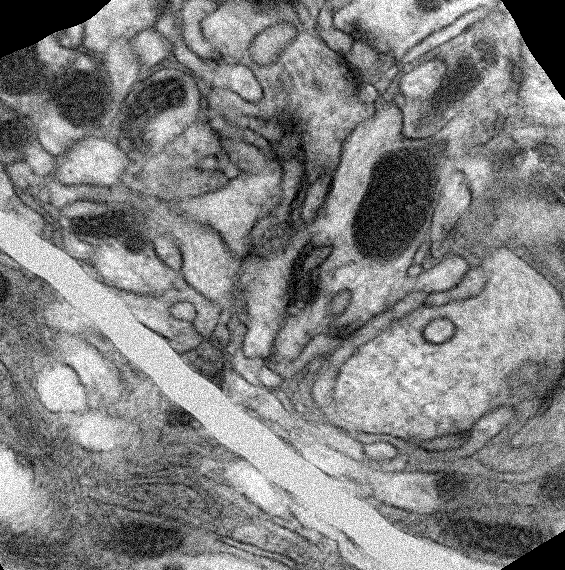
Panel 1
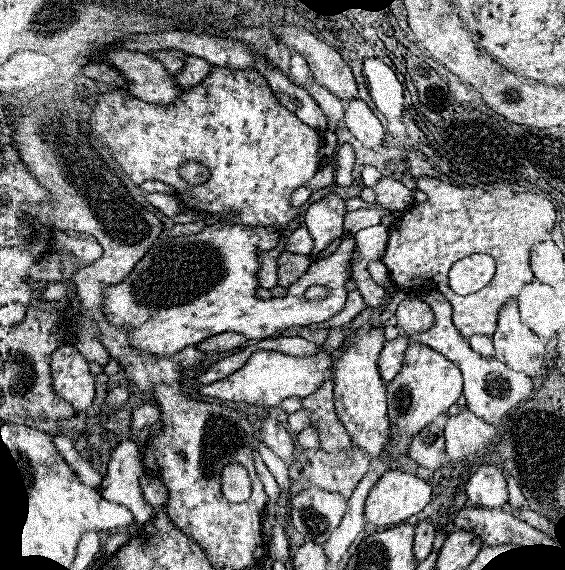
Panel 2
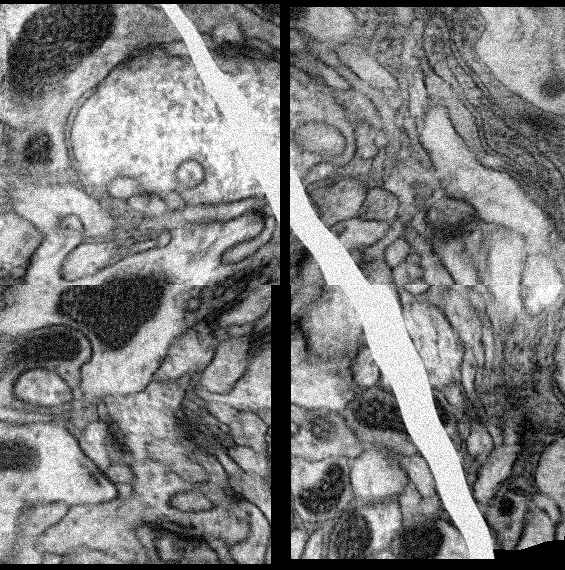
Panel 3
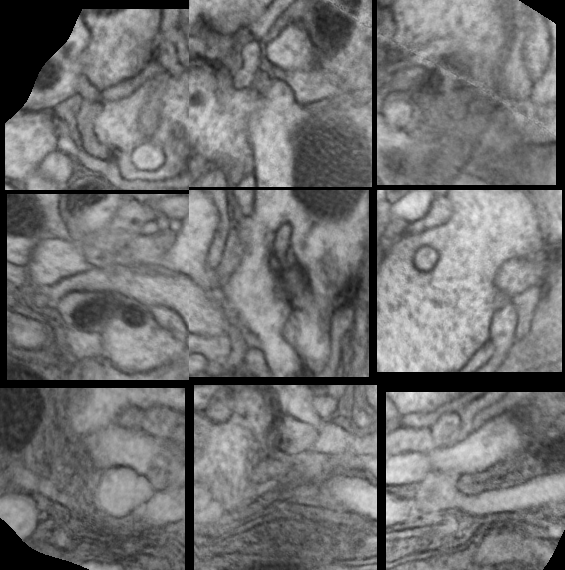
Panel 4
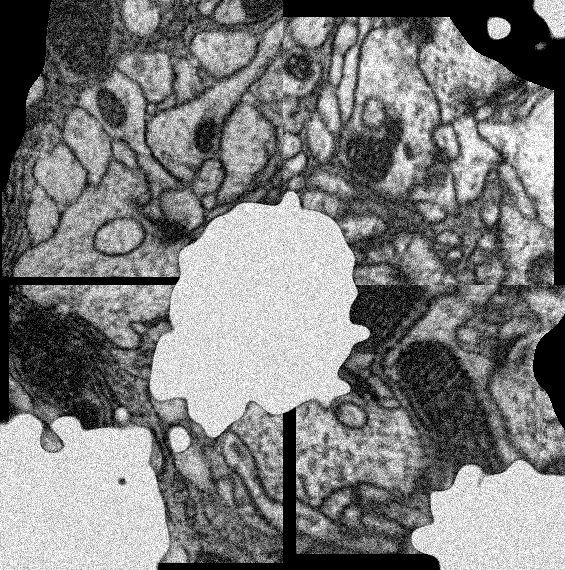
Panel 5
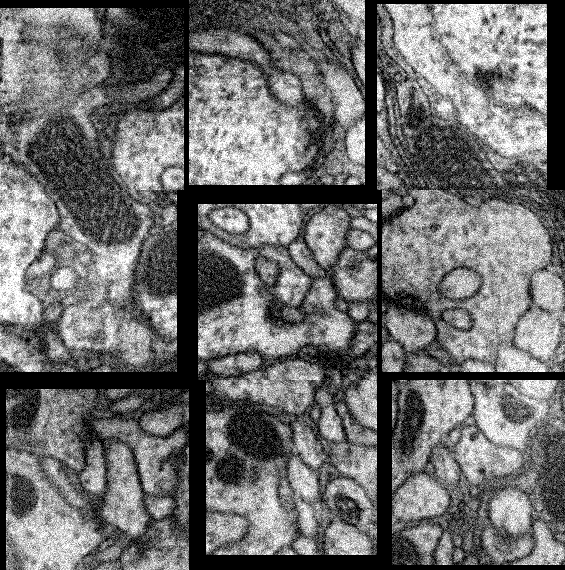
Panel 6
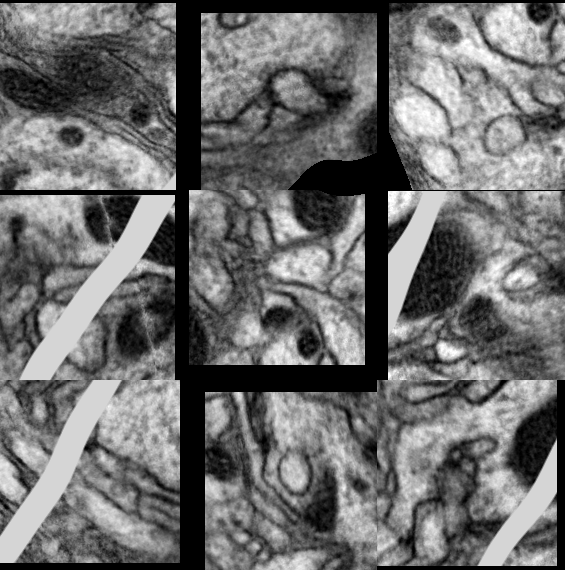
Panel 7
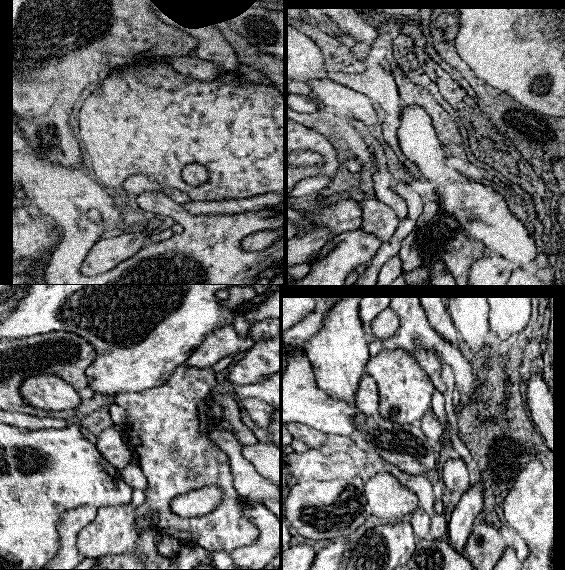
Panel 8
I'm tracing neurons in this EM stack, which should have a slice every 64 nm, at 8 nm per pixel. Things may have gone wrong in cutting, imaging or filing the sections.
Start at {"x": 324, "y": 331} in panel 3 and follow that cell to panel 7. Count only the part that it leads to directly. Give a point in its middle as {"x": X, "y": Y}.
{"x": 350, "y": 344}

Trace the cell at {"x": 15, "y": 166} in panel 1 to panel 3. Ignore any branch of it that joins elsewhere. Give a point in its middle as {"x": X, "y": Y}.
{"x": 429, "y": 507}

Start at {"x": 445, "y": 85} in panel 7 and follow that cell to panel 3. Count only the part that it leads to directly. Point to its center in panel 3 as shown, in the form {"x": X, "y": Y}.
{"x": 503, "y": 261}

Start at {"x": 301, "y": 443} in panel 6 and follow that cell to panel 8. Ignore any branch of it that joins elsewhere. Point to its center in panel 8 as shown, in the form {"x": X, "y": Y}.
{"x": 262, "y": 414}

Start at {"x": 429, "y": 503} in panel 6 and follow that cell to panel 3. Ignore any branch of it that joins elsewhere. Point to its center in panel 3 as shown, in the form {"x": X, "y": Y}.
{"x": 375, "y": 475}

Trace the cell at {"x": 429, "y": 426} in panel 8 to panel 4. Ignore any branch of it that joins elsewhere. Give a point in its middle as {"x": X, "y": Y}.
{"x": 79, "y": 345}

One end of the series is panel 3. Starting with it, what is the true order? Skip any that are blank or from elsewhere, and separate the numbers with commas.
3, 8, 1, 4, 7, 2, 5, 6

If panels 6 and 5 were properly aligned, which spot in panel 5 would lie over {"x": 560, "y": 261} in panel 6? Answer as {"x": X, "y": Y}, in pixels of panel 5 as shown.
{"x": 16, "y": 236}

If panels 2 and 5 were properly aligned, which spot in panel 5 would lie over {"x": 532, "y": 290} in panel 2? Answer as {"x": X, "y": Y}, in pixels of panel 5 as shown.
{"x": 68, "y": 204}

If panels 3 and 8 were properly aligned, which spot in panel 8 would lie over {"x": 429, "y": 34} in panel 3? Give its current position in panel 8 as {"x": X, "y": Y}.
{"x": 400, "y": 43}

